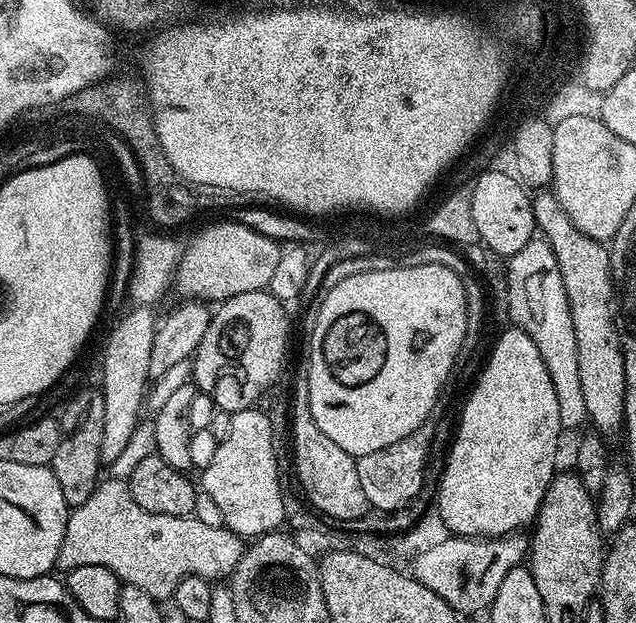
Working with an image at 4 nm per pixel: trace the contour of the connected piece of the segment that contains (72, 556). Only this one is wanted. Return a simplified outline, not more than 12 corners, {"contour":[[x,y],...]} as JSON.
{"contour":[[127,479],[68,513],[57,565],[106,566],[171,601],[227,577],[227,528],[150,514]]}

